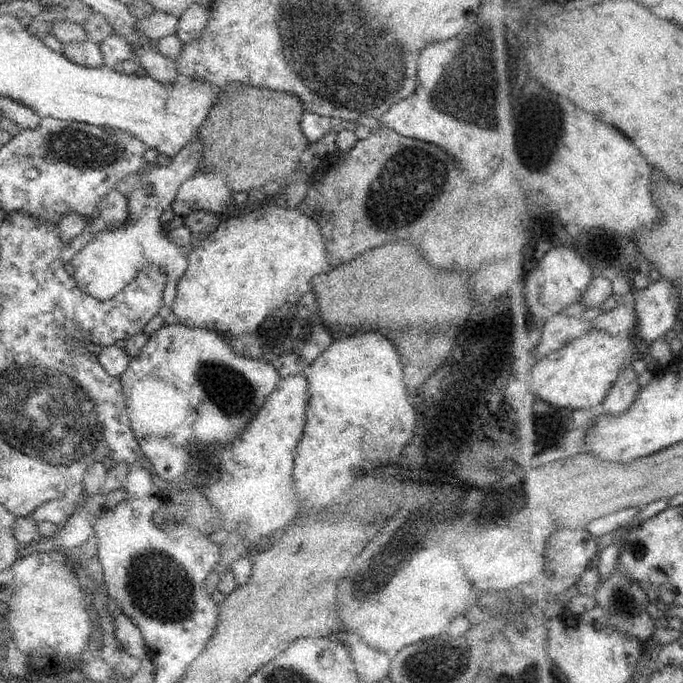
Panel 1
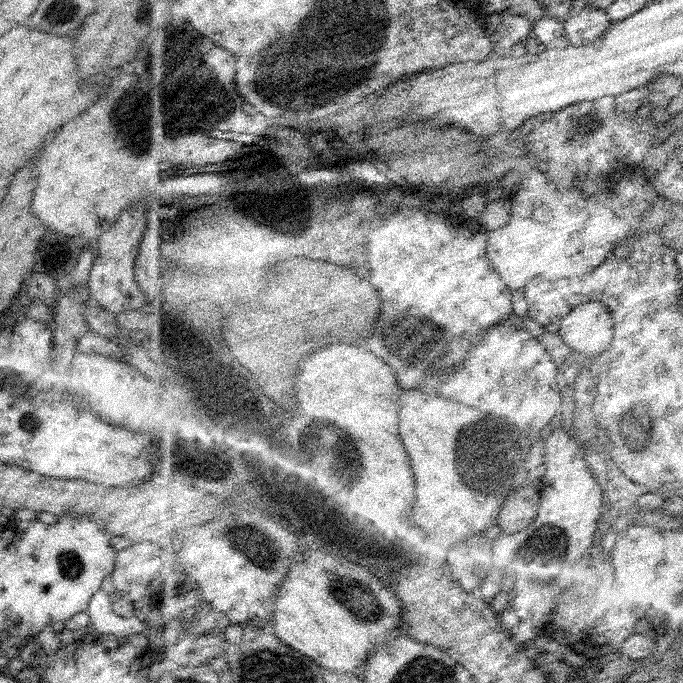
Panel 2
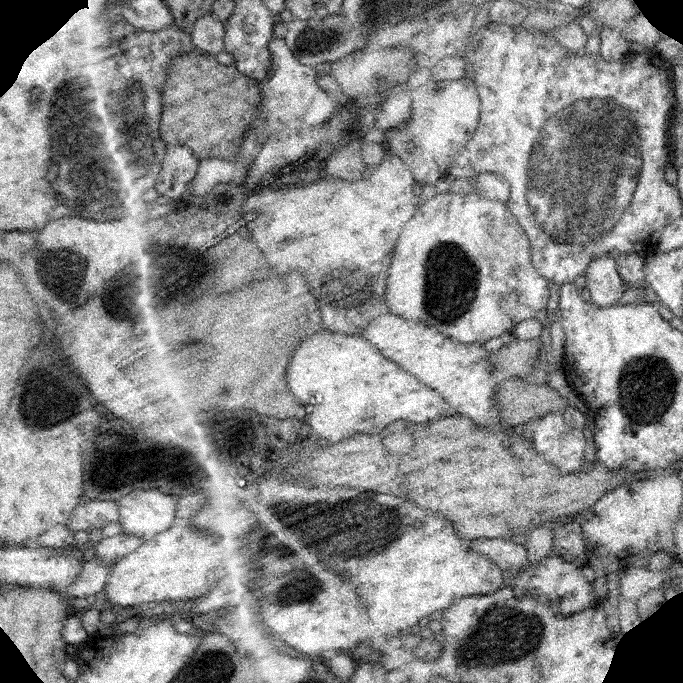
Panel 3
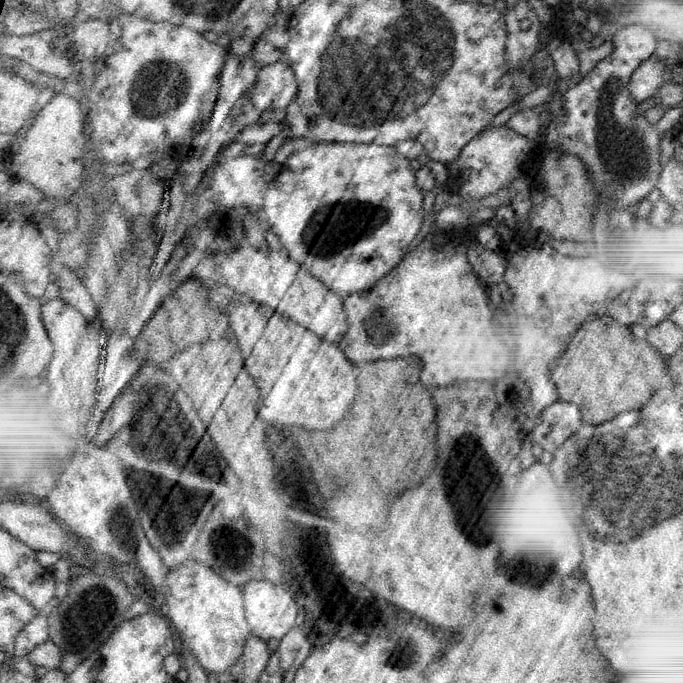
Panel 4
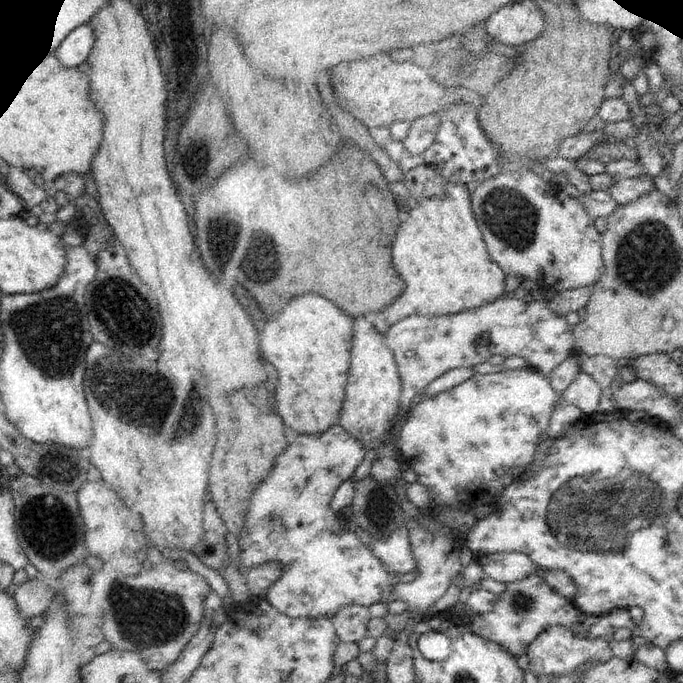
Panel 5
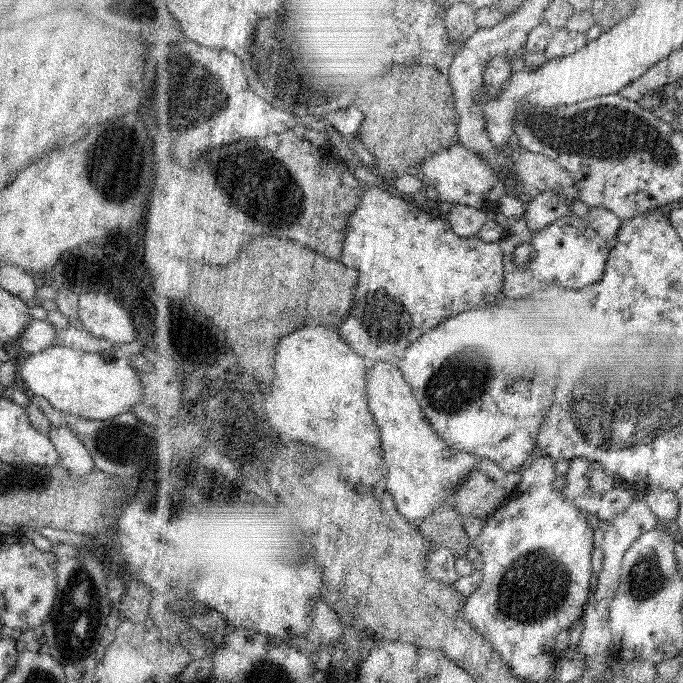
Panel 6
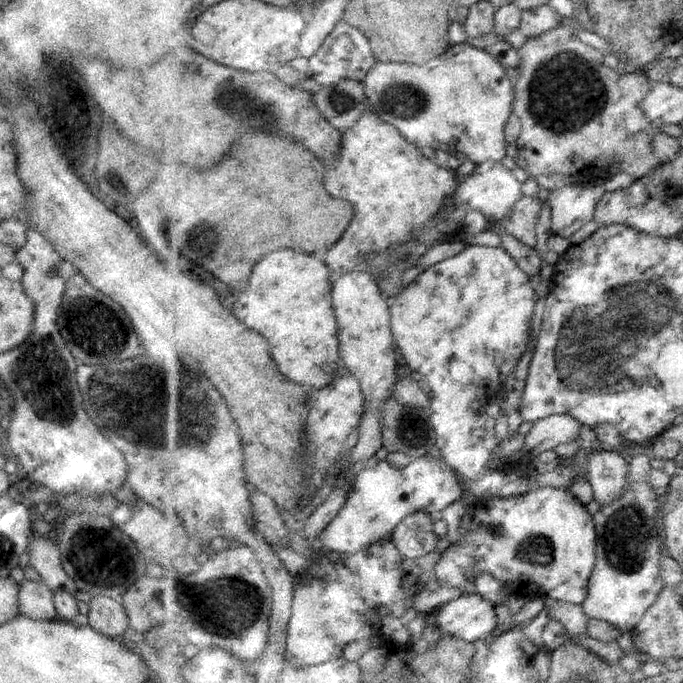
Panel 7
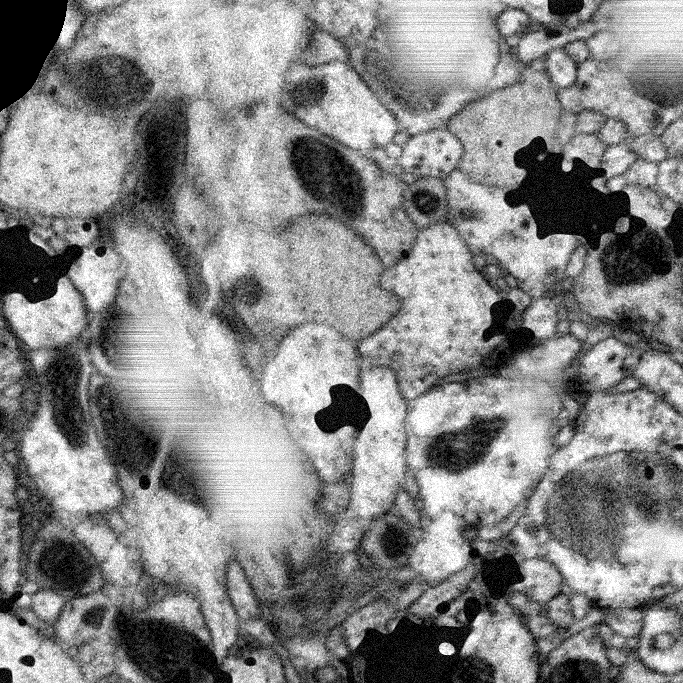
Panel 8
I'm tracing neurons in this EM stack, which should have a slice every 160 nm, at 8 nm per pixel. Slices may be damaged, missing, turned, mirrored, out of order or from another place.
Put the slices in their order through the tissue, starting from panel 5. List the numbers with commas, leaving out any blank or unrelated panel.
5, 7, 8, 4, 3, 6, 1, 2

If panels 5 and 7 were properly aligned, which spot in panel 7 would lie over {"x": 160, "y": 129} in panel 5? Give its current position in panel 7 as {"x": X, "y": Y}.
{"x": 57, "y": 143}

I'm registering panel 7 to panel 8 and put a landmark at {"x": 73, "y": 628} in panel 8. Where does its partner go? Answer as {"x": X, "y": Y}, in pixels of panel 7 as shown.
{"x": 138, "y": 616}

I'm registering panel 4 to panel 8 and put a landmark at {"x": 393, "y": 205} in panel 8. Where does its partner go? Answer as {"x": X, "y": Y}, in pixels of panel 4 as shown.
{"x": 494, "y": 428}

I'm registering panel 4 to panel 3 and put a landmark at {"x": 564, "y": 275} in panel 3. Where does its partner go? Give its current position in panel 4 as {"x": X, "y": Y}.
{"x": 299, "y": 113}

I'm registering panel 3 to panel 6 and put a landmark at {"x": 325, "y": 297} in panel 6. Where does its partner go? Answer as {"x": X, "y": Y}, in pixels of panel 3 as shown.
{"x": 297, "y": 311}

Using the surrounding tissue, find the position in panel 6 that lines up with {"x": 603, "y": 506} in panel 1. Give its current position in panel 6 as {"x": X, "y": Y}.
{"x": 91, "y": 524}

